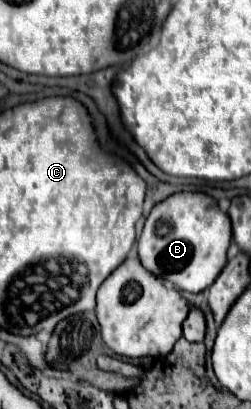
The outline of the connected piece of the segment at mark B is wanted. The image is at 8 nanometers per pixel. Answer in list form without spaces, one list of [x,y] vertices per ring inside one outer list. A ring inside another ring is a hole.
[[[175,193],[157,203],[137,241],[139,259],[145,269],[165,277],[181,291],[201,293],[211,287],[219,269],[227,263],[231,243],[231,219],[217,207],[217,201],[205,193]]]

